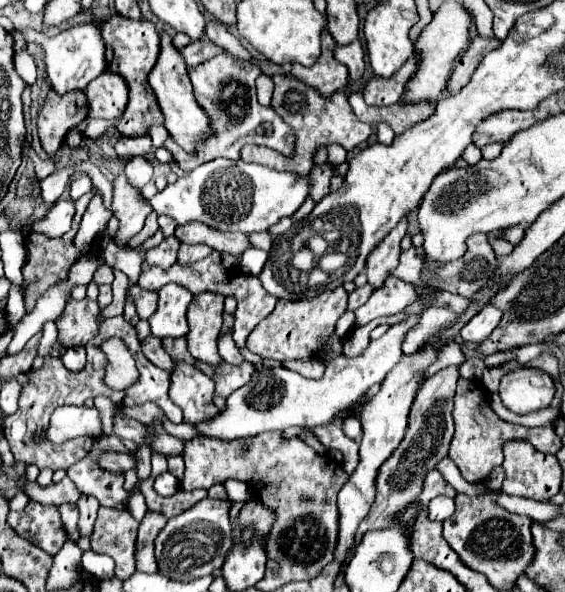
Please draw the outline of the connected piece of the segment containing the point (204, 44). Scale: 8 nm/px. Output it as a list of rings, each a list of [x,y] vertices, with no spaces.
[[[203,37],[199,41],[191,41],[185,49],[181,49],[181,53],[183,53],[187,67],[191,67],[191,65],[199,65],[201,61],[207,61],[207,59],[223,53],[223,49],[219,49],[219,45],[215,45],[207,37]]]

